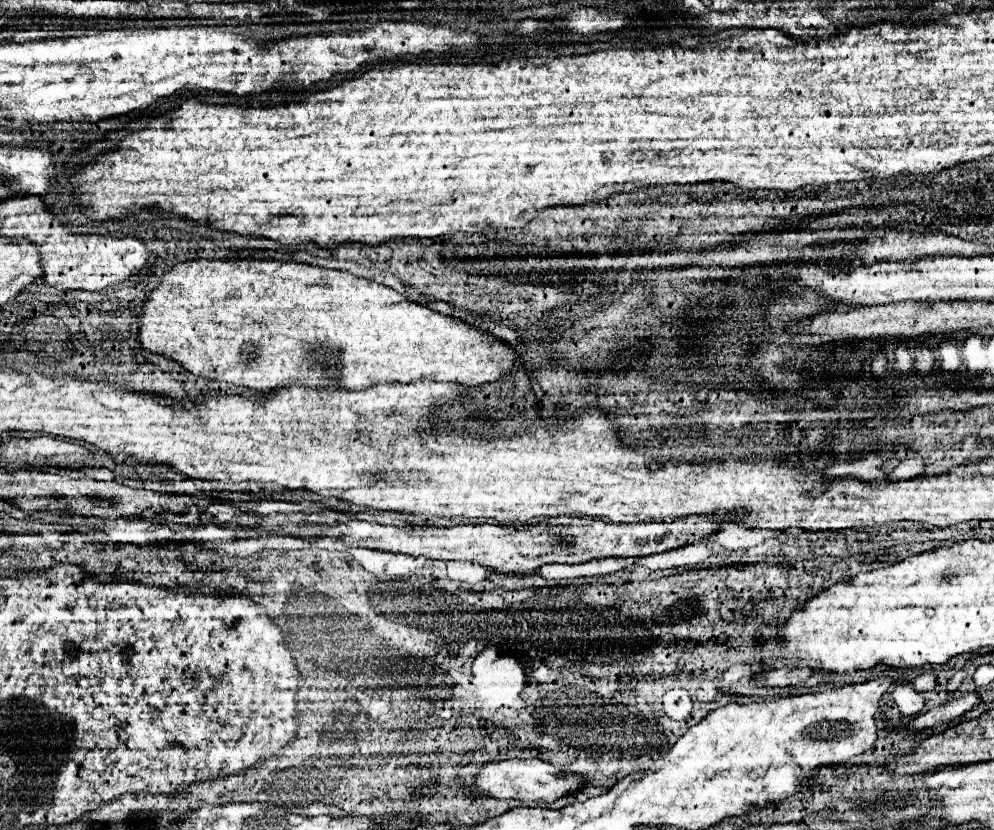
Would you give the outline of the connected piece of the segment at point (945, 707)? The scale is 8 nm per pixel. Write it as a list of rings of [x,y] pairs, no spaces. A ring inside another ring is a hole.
[[[970,692],[970,694],[964,694],[964,696],[948,702],[948,704],[942,704],[942,706],[934,708],[926,714],[918,714],[916,718],[912,718],[910,726],[914,730],[930,730],[930,728],[938,730],[940,726],[944,726],[944,724],[960,718],[962,714],[966,714],[976,704],[978,704],[978,694]]]

